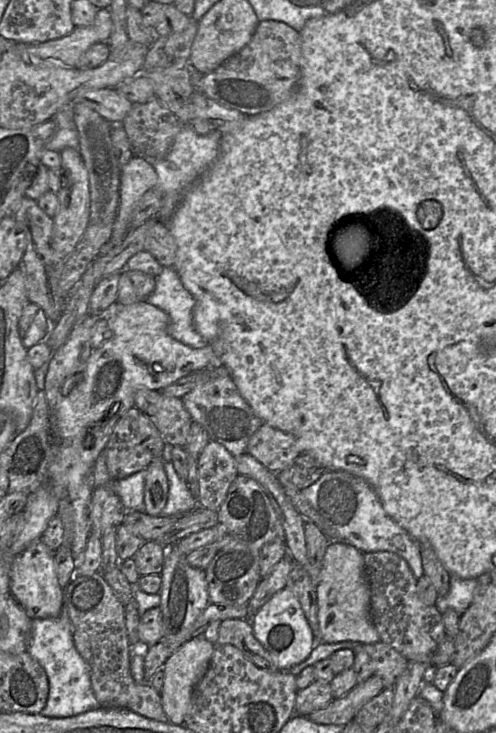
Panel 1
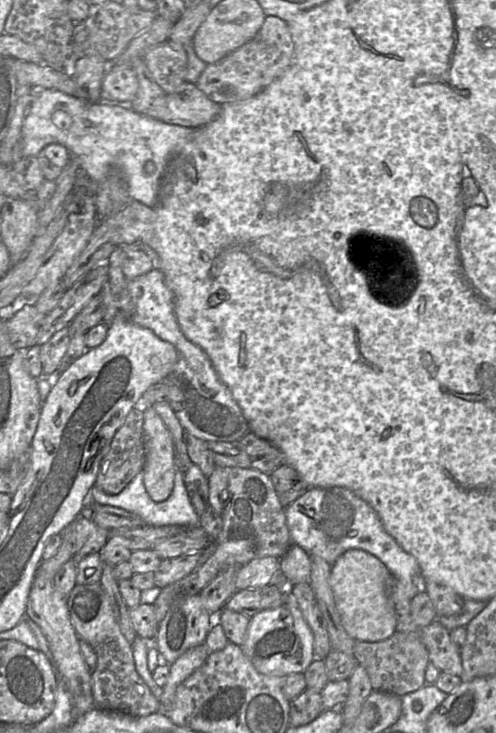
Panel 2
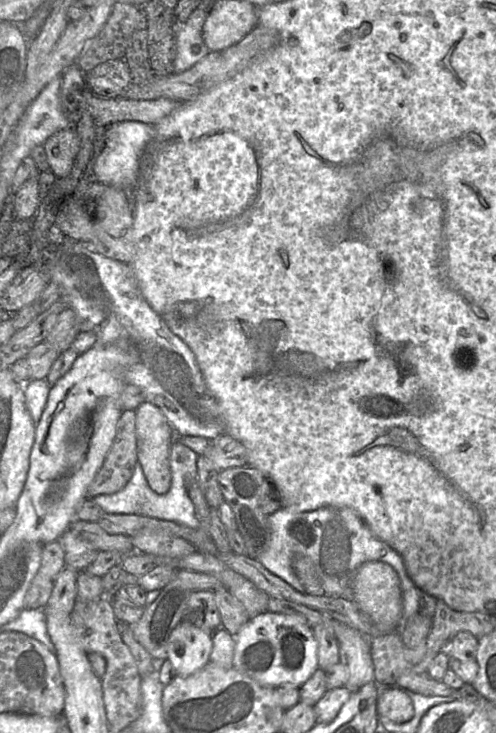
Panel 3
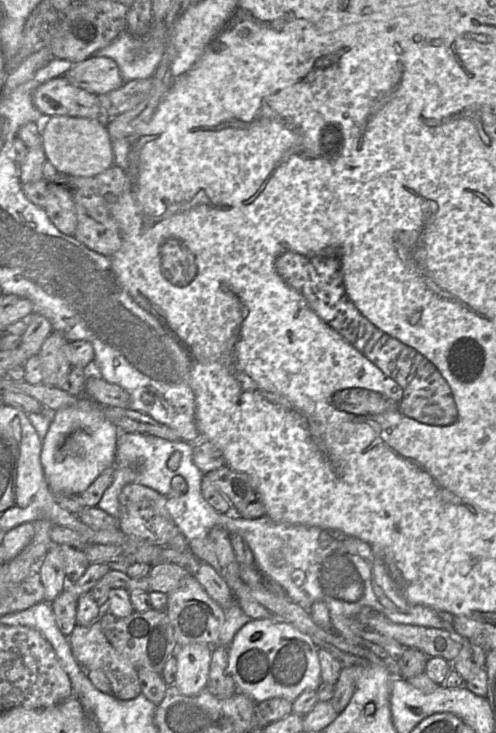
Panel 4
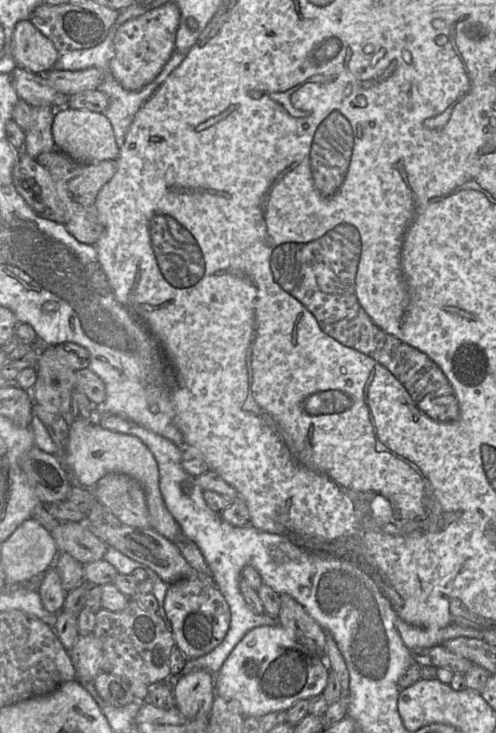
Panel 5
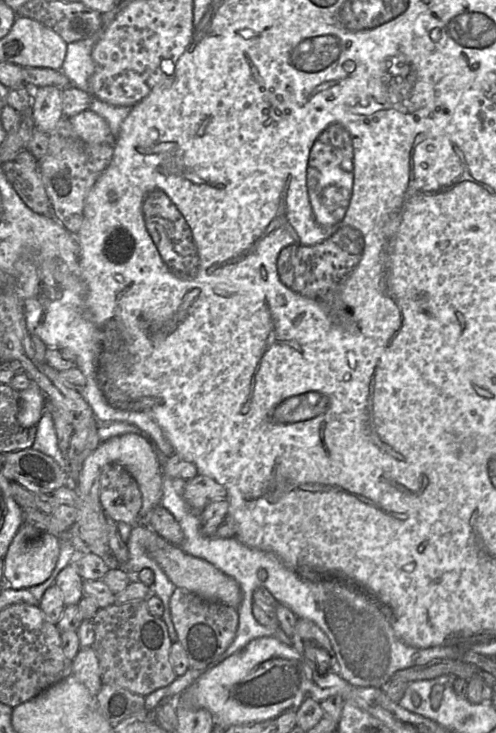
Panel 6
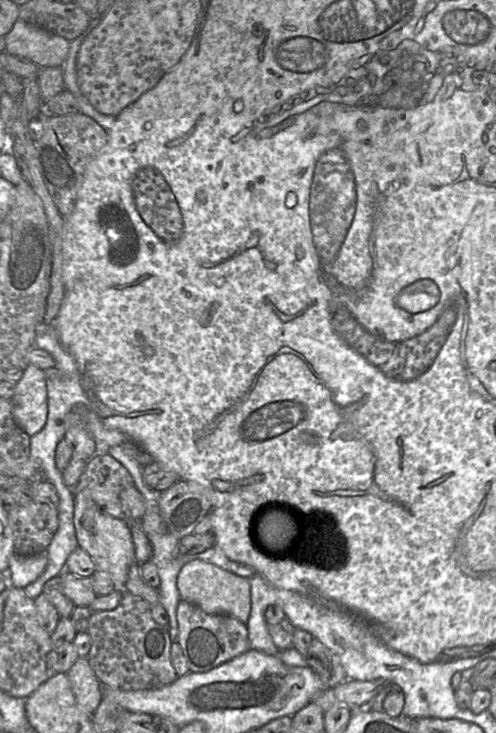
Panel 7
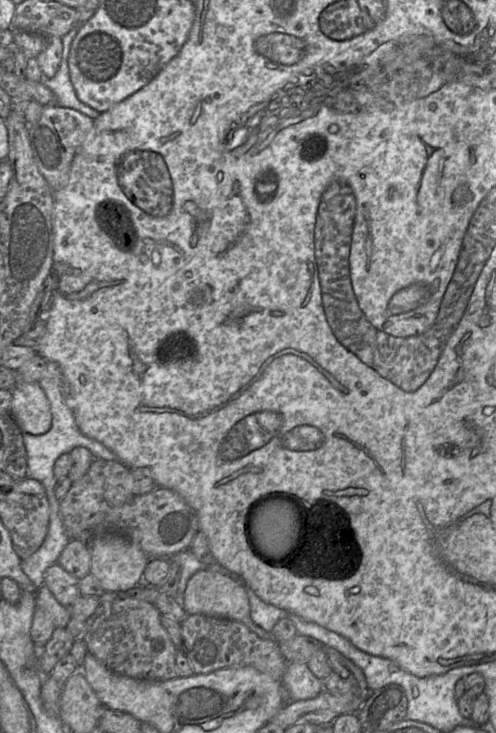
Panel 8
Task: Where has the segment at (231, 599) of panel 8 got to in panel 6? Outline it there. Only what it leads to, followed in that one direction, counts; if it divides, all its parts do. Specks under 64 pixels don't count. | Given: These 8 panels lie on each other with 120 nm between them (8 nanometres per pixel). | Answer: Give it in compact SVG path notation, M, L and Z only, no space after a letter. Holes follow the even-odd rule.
M152 533L146 539L145 549L176 587L185 588L206 600L223 603L236 610L240 606L243 594L238 582L213 564L185 553L179 546L169 543L157 533Z

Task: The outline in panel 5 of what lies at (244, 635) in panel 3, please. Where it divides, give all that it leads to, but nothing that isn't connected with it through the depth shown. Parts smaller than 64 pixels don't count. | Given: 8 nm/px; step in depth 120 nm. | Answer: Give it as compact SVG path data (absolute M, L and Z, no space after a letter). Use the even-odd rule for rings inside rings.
M280 624L250 630L214 676L215 696L237 700L245 717L287 711L297 701L323 693L329 668L315 652L297 641Z

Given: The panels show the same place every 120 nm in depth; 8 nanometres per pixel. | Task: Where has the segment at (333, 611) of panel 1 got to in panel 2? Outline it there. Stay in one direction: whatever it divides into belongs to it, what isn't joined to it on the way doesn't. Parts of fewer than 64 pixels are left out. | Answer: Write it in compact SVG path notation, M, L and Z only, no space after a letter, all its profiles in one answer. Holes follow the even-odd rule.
M361 549L344 552L331 566L330 586L346 632L356 641L378 642L396 632L397 617L389 598L391 572L377 557Z

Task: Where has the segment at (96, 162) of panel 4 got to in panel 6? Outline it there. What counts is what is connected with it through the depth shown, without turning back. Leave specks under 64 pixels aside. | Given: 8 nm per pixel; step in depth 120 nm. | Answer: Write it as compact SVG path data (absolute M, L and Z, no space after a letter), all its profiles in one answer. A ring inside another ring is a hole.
M89 109L72 116L69 122L78 137L87 143L115 142L105 119Z

